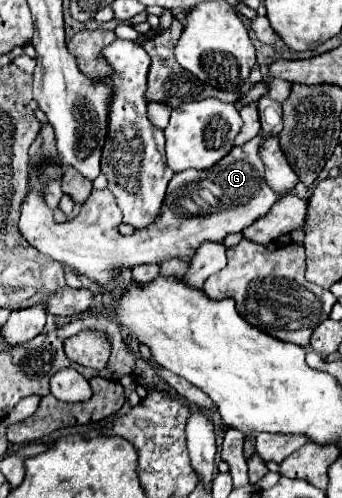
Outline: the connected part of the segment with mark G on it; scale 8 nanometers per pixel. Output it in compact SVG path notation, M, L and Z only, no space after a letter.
M41 135L29 147L29 189L27 199L21 205L19 231L29 245L37 251L49 255L61 265L69 265L79 275L89 277L99 287L107 291L117 289L117 279L121 271L133 269L143 263L161 265L167 259L183 259L191 261L197 247L205 241L223 243L229 233L239 233L273 207L277 199L281 199L263 177L263 161L259 157L261 135L251 139L241 147L233 147L221 163L209 167L209 171L187 169L175 173L169 181L167 195L161 207L161 215L149 227L135 229L131 235L121 235L121 211L113 199L109 189L93 189L90 196L81 205L76 218L67 223L55 223L51 209L43 199L45 179L61 177L63 167L53 159L45 159L41 153Z

